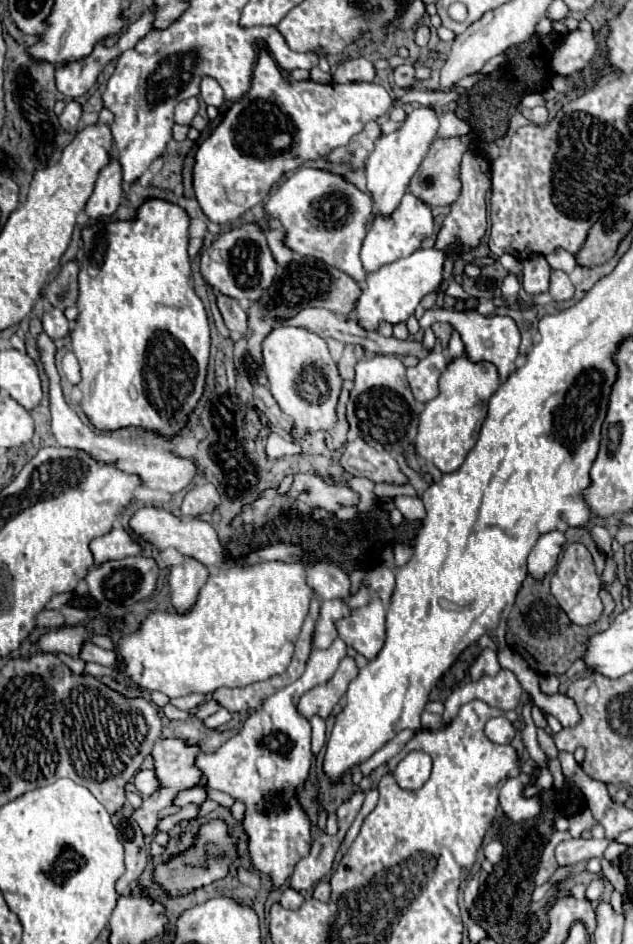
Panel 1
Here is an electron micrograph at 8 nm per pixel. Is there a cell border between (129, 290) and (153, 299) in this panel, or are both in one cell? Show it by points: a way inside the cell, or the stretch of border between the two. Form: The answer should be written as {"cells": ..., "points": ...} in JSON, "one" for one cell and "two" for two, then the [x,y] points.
{"cells":"one","points":[[133,281],[147,284]]}

